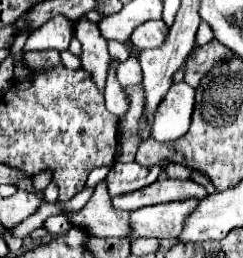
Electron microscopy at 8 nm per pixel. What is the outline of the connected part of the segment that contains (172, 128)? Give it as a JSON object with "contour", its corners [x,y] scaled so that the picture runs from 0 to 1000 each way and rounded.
{"contour":[[[757,314],[716,322],[691,345],[683,384],[658,391],[634,438],[626,531],[642,547],[741,539],[782,492],[790,430],[798,430],[798,337],[765,329]]]}

